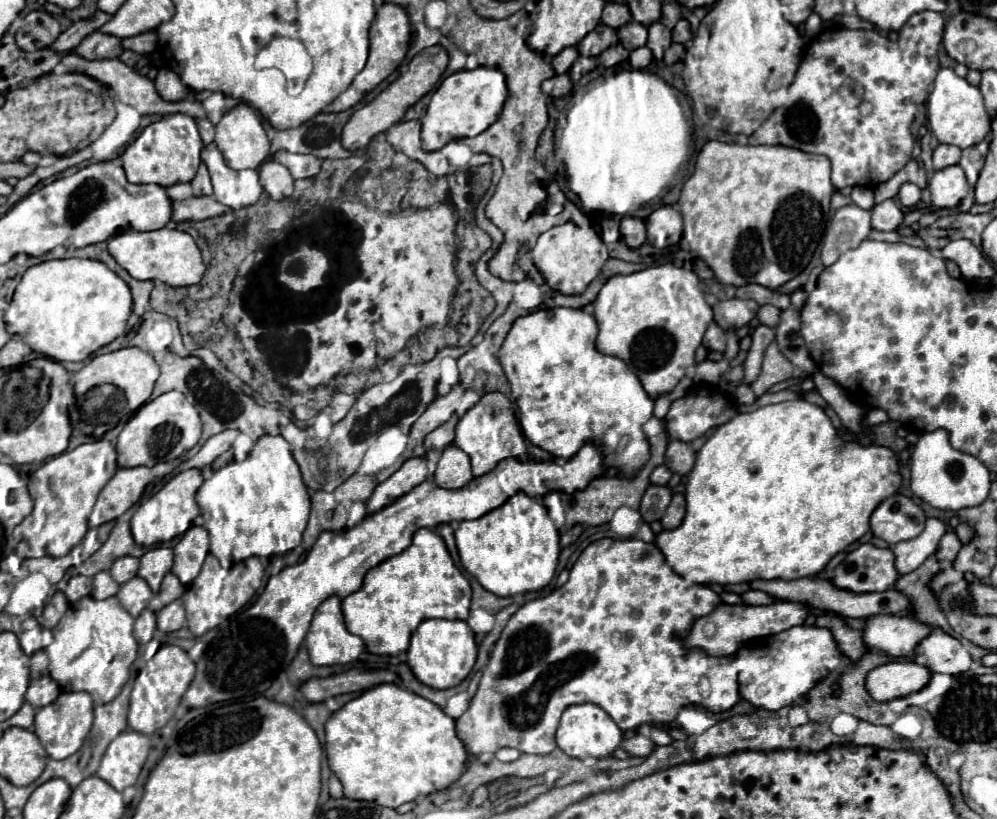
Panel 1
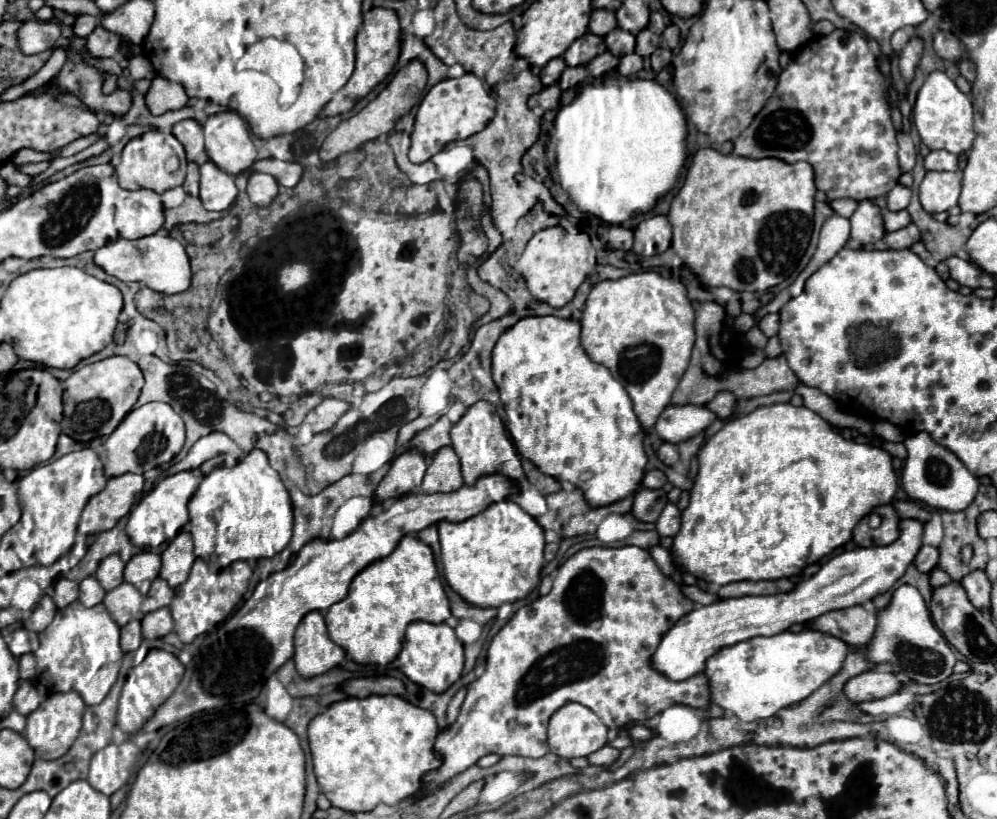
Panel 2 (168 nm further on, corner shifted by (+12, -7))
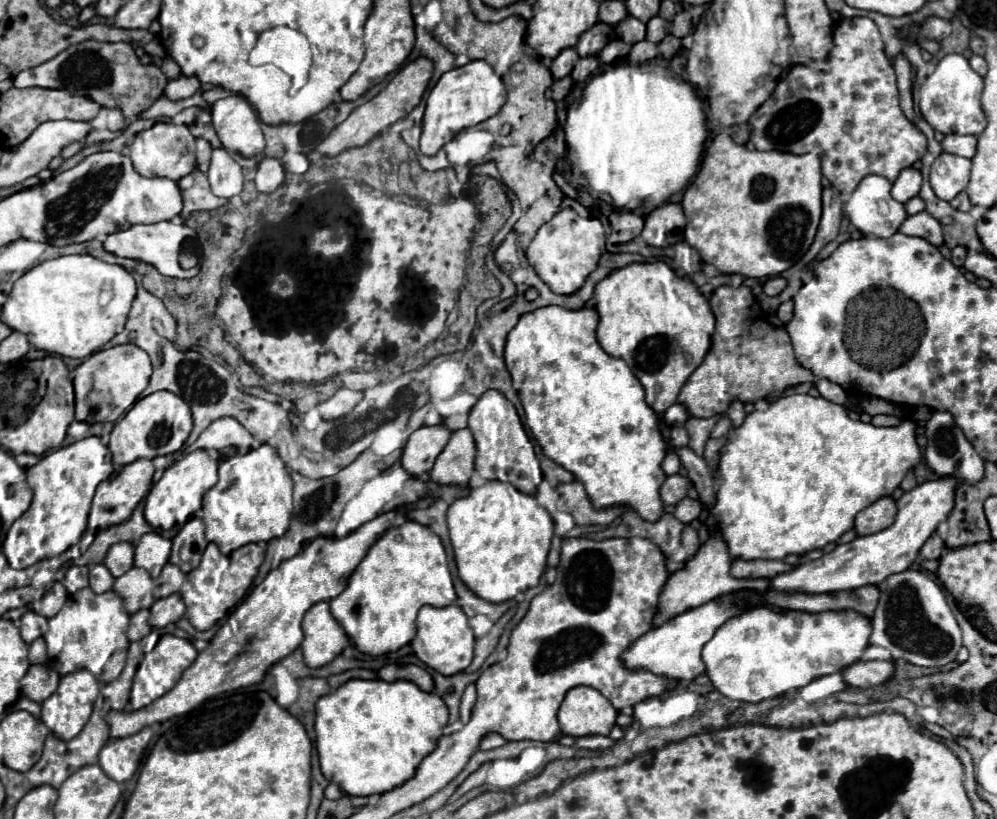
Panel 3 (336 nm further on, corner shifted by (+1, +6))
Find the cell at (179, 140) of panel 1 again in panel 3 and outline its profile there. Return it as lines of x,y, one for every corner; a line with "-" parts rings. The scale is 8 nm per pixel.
157,122
153,128
143,130
135,136
133,144
129,146
129,160
133,162
135,170
141,176
165,176
171,180
181,180
183,176
191,174
197,166
195,162
195,138
187,126
177,126
173,122

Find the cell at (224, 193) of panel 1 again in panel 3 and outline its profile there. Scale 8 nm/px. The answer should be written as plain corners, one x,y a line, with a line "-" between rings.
215,148
211,166
207,172
211,192
221,198
233,198
243,190
243,168
225,148

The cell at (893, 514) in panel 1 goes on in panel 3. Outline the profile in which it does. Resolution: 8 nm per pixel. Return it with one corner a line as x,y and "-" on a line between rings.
891,496
879,498
871,506
863,508
855,516
857,536
869,536
869,534
875,534
875,532
891,526
895,520
895,512
897,512
897,506
895,506
895,500

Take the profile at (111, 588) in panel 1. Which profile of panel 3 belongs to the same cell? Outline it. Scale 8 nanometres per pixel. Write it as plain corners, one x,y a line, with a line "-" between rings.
95,564
91,566
91,572
89,572
89,586
93,592
101,594
101,592
107,592
111,590
115,578
111,576
111,572
103,566
103,564

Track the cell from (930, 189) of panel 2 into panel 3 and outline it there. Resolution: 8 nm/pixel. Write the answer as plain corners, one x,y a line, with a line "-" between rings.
943,152
931,164
931,188
941,200
953,200
969,182
971,160

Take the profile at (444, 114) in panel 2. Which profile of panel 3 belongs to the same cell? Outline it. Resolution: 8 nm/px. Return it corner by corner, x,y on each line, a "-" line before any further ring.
473,60
461,68
445,72
429,92
423,116
423,134
420,150
427,156
437,154
457,132
477,126
479,122
495,116
507,100
507,90
501,78
485,60

